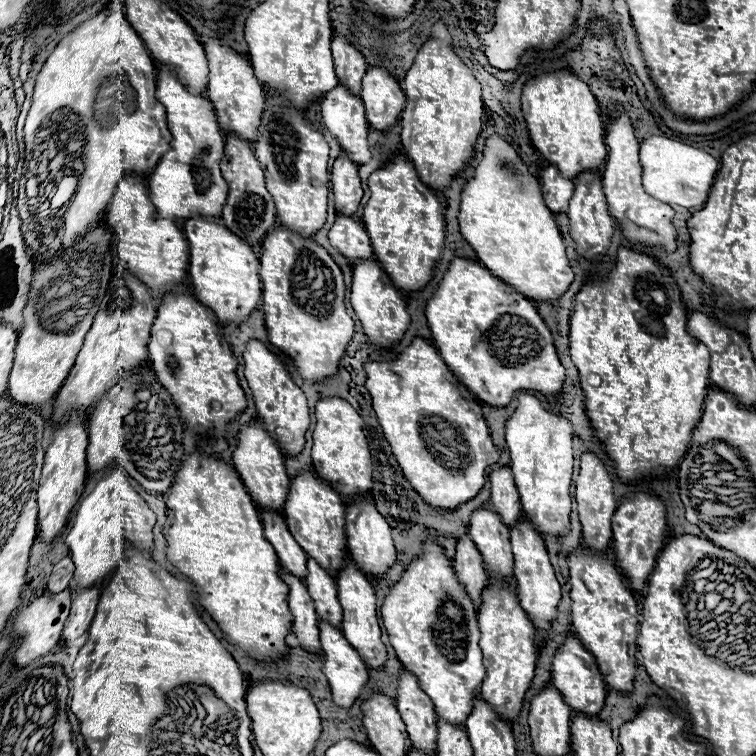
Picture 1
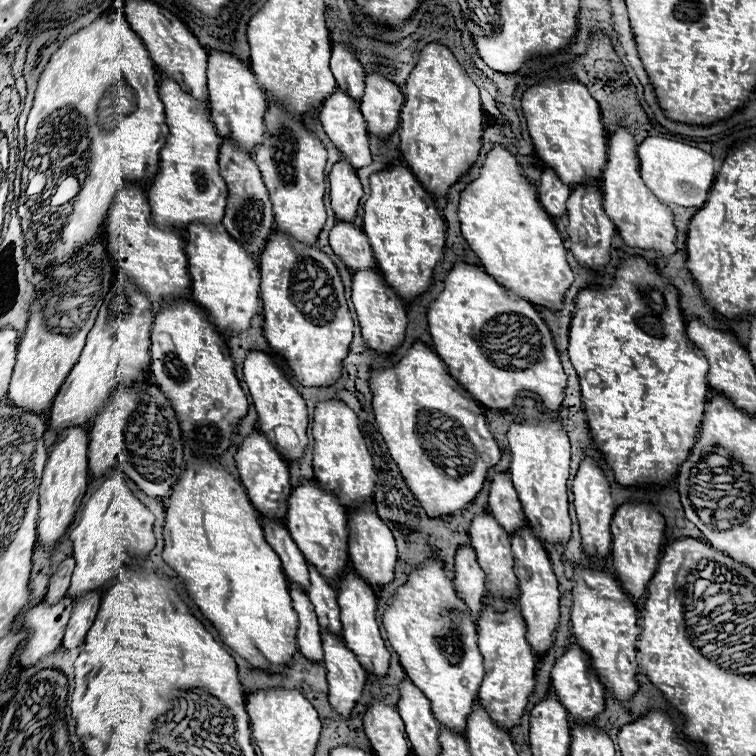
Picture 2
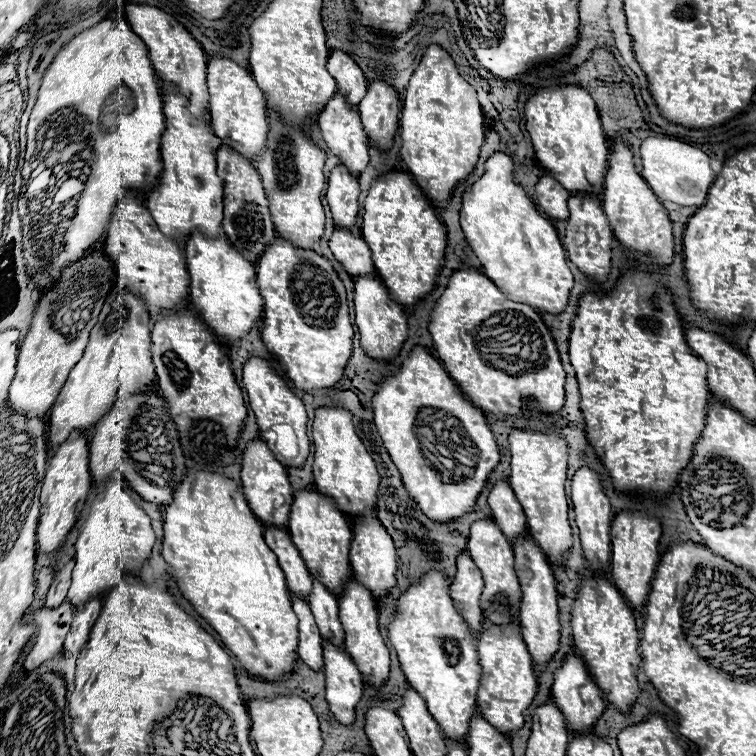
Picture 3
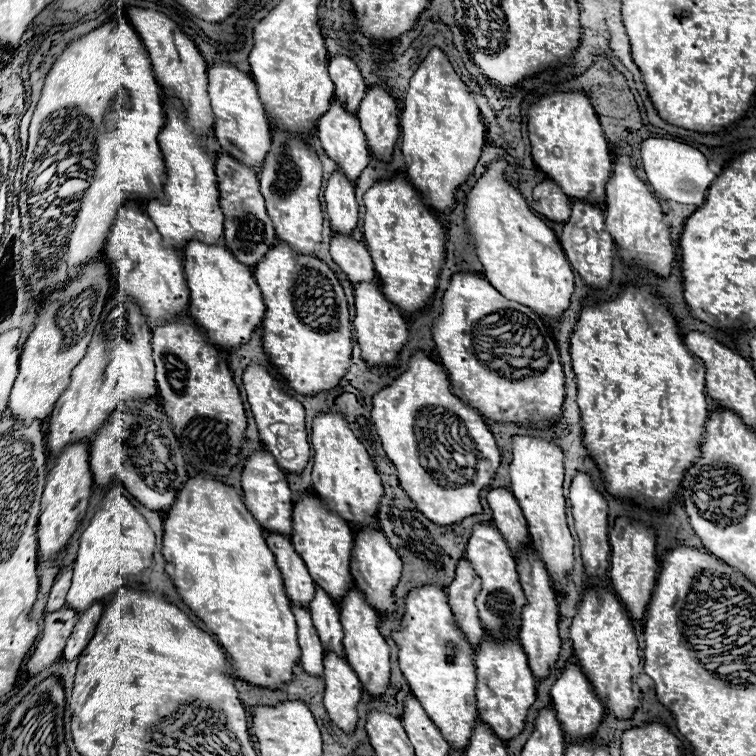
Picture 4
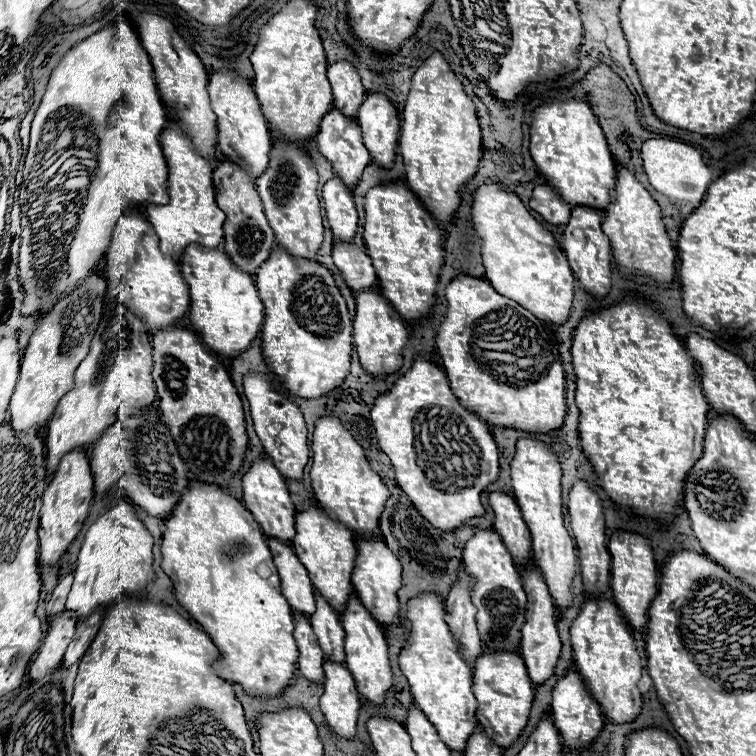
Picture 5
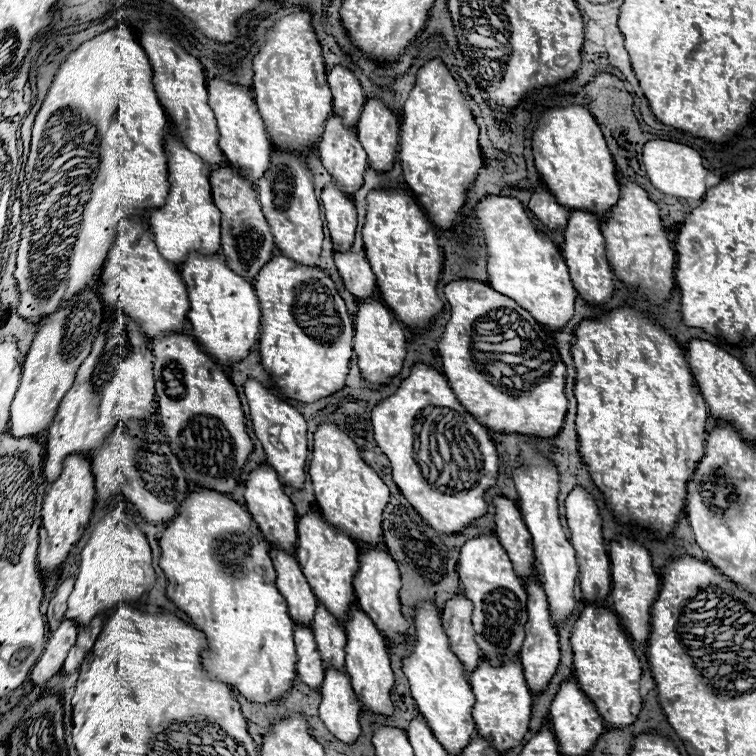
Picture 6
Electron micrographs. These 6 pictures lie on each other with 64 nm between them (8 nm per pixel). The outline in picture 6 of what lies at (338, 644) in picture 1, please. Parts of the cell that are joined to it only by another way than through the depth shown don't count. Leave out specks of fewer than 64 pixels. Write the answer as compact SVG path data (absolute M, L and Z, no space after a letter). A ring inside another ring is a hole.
M326 668L320 692L320 718L326 728L346 744L354 742L360 734L360 702L350 686L350 676L336 668Z

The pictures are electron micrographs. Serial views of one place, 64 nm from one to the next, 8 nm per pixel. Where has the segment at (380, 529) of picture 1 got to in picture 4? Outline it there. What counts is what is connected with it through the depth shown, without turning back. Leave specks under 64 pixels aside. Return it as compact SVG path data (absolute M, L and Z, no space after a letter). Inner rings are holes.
M362 526L356 530L354 546L352 546L352 576L356 588L364 588L364 594L368 596L368 604L372 604L378 614L390 614L396 610L394 606L394 596L392 590L398 586L400 572L402 572L402 562L394 548L390 546L388 538L384 532L376 526Z

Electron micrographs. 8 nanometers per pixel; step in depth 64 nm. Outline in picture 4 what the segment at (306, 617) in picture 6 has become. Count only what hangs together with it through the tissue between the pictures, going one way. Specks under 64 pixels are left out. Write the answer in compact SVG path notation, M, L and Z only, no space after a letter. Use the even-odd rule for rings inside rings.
M266 532L266 544L276 556L276 564L282 572L288 598L292 600L292 604L304 604L308 608L308 604L312 602L312 592L316 584L310 578L304 560L292 548L290 538L276 532Z

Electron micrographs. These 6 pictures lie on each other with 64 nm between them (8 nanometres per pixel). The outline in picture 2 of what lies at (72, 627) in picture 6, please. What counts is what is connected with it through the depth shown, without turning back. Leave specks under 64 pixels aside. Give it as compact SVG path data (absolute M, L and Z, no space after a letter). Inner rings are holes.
M66 594L56 604L40 602L22 614L22 628L28 630L30 636L20 650L20 666L34 666L40 658L60 648L68 616L72 614L72 602Z

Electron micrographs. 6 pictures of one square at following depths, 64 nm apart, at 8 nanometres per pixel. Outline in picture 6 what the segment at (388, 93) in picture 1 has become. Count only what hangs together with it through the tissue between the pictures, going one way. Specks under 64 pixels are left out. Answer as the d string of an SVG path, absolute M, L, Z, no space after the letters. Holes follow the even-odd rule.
M378 98L366 100L356 130L364 150L368 152L370 168L378 172L392 170L400 132L398 118L392 114L392 110Z

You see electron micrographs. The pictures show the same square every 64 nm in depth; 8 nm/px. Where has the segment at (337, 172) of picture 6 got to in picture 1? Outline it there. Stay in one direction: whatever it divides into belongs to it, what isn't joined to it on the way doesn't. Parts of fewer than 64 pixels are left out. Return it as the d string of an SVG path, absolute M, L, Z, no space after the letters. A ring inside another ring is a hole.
M336 86L326 92L320 108L324 124L338 140L340 148L348 152L356 164L366 164L370 160L370 150L366 144L368 120L360 96L350 94L346 86Z

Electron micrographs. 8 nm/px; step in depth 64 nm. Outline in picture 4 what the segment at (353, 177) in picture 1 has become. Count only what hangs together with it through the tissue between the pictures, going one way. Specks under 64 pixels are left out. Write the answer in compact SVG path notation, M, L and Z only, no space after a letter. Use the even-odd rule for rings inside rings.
M332 172L328 186L324 190L326 210L330 216L330 224L334 232L352 234L358 222L358 202L354 196L354 182L344 176L344 172Z

